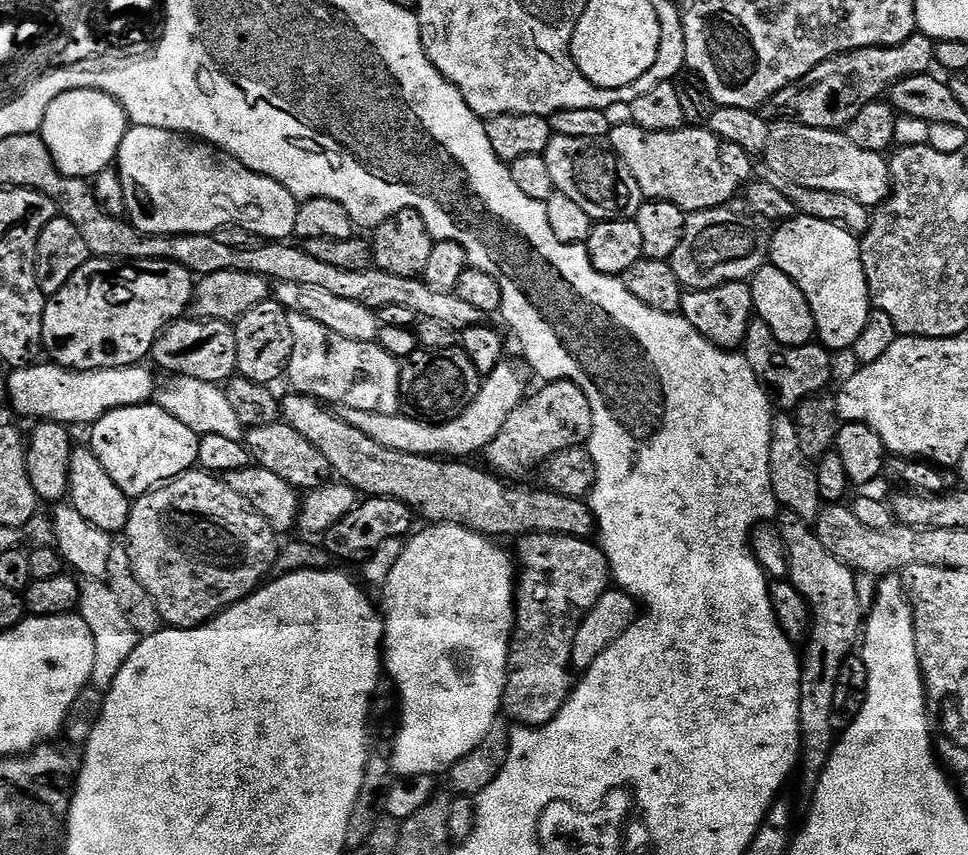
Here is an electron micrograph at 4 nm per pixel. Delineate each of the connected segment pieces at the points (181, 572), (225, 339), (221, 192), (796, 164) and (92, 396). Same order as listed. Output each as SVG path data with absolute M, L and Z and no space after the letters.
M203 470L184 472L178 479L161 484L160 487L152 489L144 496L135 497L130 510L130 522L126 529L127 536L126 547L130 554L130 562L134 566L134 574L138 578L138 582L142 582L142 586L146 586L150 598L154 598L154 602L158 606L158 614L162 614L164 623L169 628L196 628L199 624L206 624L215 616L219 616L224 609L251 596L265 583L266 577L269 575L267 572L273 571L278 555L278 543L276 544L278 534L268 525L266 518L262 518L262 514L258 514L258 510L254 510L254 506L250 506L250 502L246 502L246 498L242 498L242 494L236 494L234 490L230 490L230 486L226 486L219 475Z
M181 318L160 333L152 348L151 363L173 377L185 376L198 382L223 385L237 375L238 342L235 327L227 320Z
M132 126L122 138L115 167L126 190L126 219L148 236L185 236L186 234L214 234L232 224L258 234L264 242L284 242L296 236L300 204L296 196L274 178L252 172L233 156L219 148L197 142L187 135L154 126Z
M801 124L775 125L762 158L774 174L795 187L850 194L850 198L862 202L869 210L883 204L892 190L889 161L881 154L870 154L870 150L854 146L840 130Z
M37 362L30 368L17 368L7 373L7 403L12 404L18 415L29 416L32 422L91 426L110 410L147 404L155 397L158 383L152 377L153 369L144 367L148 366L74 372L51 362Z

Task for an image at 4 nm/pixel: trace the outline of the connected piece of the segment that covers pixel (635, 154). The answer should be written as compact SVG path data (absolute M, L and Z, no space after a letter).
M634 123L612 126L606 144L634 174L645 198L670 202L686 214L728 206L754 176L753 157L742 146L718 139L704 126L685 126L673 132L651 132Z

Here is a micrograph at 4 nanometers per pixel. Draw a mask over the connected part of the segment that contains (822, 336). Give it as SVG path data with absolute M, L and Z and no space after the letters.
M799 214L777 228L768 244L770 263L782 270L810 302L819 343L833 354L847 353L866 330L868 315L874 310L862 270L859 239L842 226Z

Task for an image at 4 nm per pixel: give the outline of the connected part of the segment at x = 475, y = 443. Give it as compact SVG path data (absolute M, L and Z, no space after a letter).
M505 362L483 377L480 392L474 398L474 402L470 402L468 409L453 420L429 422L415 415L412 417L404 416L405 414L370 414L370 410L349 408L340 408L338 415L346 422L350 422L354 430L362 430L366 438L374 438L374 442L388 447L389 450L437 458L472 458L475 452L476 455L483 453L488 444L494 442L494 434L502 430L506 418L514 414L516 407L525 398L523 374L511 362Z

